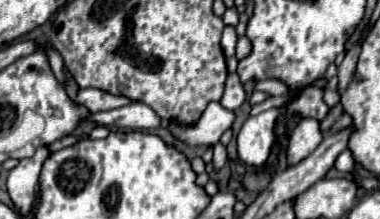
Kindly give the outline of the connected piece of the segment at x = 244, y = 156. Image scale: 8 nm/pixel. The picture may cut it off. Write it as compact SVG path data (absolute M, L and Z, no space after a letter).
M270 108L258 116L250 116L238 134L238 156L244 164L264 166L276 144L276 120L286 108Z

